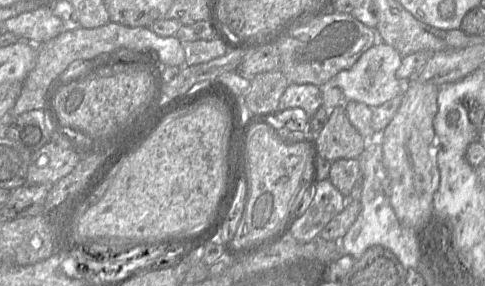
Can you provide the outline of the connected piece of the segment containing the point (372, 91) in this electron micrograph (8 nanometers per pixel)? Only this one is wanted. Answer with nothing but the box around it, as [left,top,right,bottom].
[330,43,407,108]

